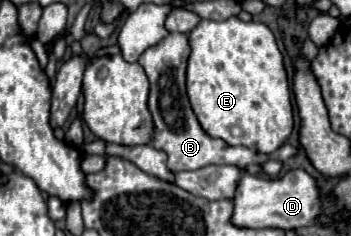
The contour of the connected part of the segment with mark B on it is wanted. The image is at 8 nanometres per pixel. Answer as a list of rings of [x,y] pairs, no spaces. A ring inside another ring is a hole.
[[[170,33],[158,45],[146,49],[140,57],[140,65],[144,67],[148,81],[152,85],[160,85],[164,79],[162,95],[150,95],[148,97],[148,105],[150,105],[150,113],[152,113],[152,121],[154,121],[154,137],[152,137],[150,145],[168,155],[166,167],[172,173],[196,171],[196,169],[202,169],[206,165],[234,165],[244,173],[244,169],[250,163],[266,163],[268,159],[282,159],[284,161],[284,159],[297,153],[297,149],[289,143],[284,143],[272,155],[264,155],[264,153],[258,153],[258,151],[248,149],[248,147],[232,147],[222,139],[210,137],[200,127],[200,123],[198,123],[198,119],[190,107],[188,95],[186,95],[186,61],[188,61],[188,55],[190,55],[188,37],[182,33]]]

